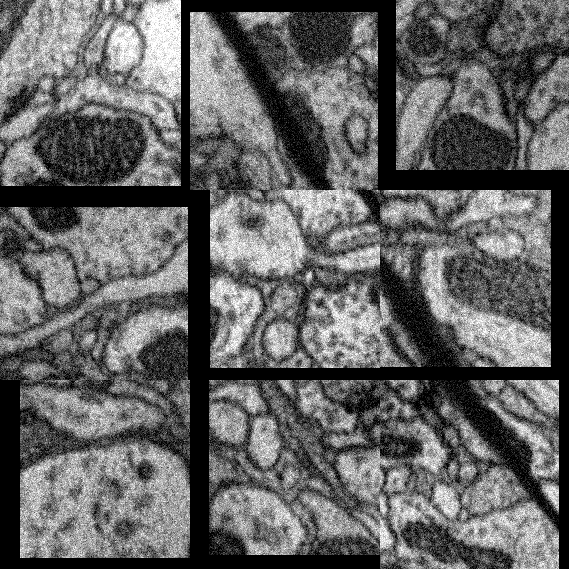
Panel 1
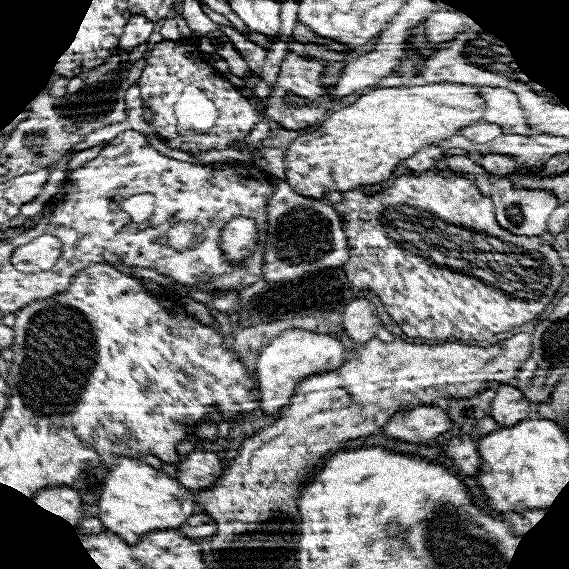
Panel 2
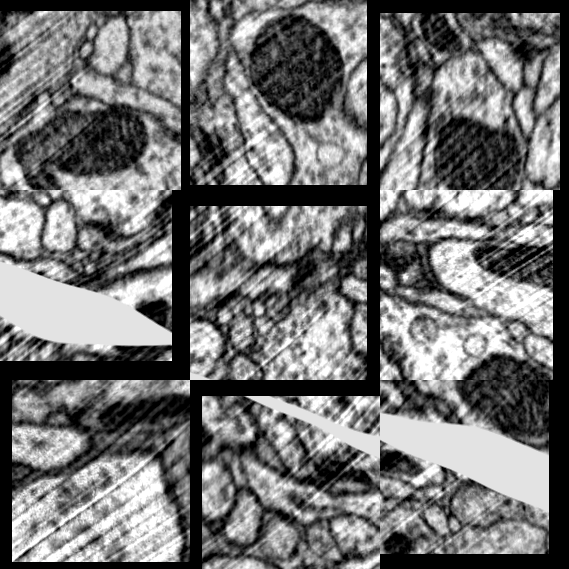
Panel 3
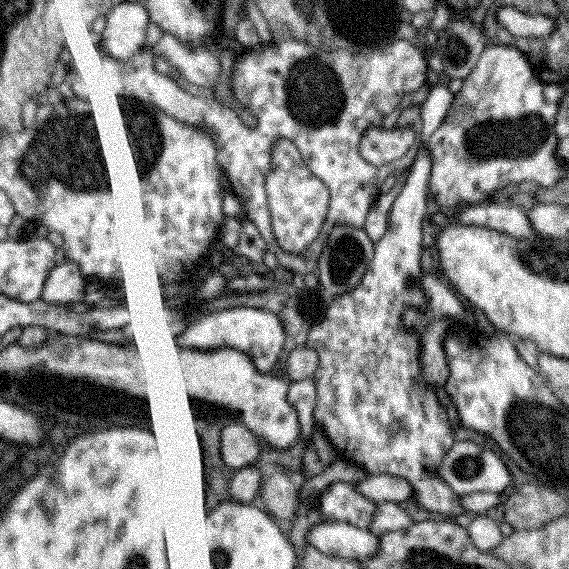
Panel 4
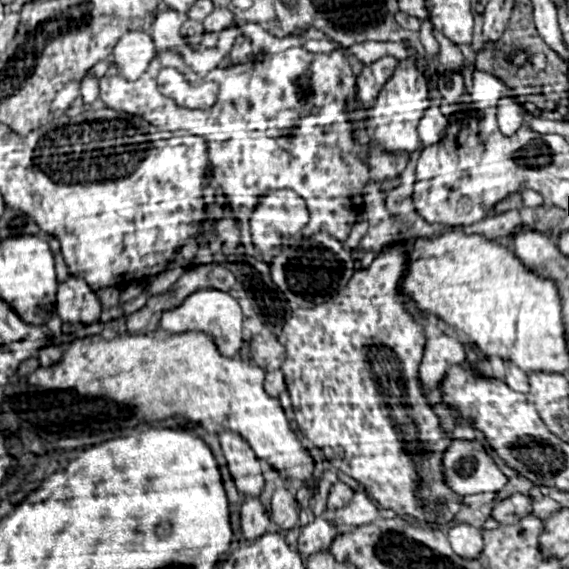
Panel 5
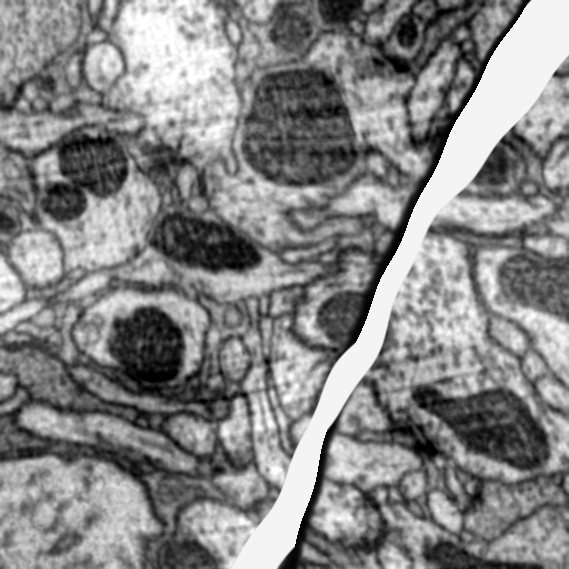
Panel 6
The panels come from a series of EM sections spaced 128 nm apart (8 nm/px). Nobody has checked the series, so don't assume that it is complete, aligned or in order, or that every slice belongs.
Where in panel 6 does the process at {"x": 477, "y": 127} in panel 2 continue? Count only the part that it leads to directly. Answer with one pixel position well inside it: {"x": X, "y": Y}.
{"x": 533, "y": 365}

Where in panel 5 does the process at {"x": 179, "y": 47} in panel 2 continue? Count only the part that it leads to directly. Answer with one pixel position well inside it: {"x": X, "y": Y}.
{"x": 395, "y": 119}

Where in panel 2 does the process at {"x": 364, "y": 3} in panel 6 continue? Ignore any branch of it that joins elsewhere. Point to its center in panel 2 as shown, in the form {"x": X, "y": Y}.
{"x": 137, "y": 28}

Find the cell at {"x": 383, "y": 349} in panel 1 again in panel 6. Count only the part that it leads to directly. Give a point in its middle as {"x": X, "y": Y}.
{"x": 362, "y": 413}

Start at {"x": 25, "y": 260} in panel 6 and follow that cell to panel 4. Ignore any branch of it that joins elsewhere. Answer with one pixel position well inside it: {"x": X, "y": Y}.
{"x": 64, "y": 288}

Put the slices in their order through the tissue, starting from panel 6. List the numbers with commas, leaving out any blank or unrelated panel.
6, 1, 3, 4, 5, 2

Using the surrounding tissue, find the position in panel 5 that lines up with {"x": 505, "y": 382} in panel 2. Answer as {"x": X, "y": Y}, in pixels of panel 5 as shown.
{"x": 322, "y": 525}

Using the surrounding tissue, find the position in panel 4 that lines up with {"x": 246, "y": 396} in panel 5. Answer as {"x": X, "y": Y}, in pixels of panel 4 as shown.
{"x": 277, "y": 406}

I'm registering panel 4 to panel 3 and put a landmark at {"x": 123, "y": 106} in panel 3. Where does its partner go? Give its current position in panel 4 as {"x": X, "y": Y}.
{"x": 135, "y": 105}

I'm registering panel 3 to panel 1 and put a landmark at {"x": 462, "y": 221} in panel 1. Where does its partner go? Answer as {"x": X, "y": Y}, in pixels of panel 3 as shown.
{"x": 485, "y": 213}

